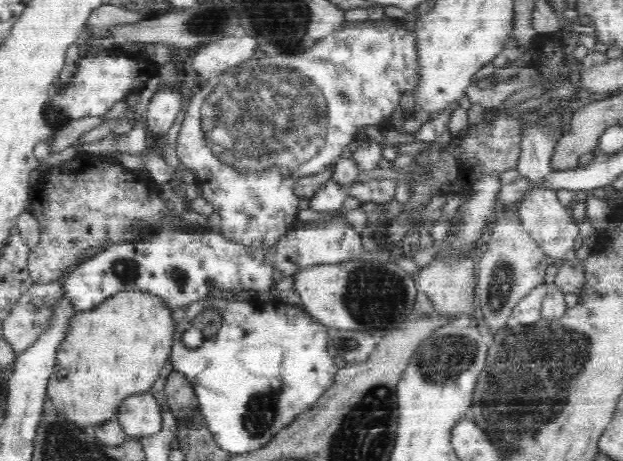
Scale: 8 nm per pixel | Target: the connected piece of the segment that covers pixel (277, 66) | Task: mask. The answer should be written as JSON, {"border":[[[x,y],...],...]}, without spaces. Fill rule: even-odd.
{"border":[[[367,20],[367,23],[347,23],[347,27],[341,27],[335,30],[335,33],[327,35],[316,45],[313,45],[306,51],[299,51],[295,55],[289,53],[279,53],[275,57],[261,53],[255,53],[251,59],[235,65],[232,69],[227,69],[225,73],[213,77],[201,84],[201,88],[194,90],[191,103],[183,115],[181,129],[176,139],[176,154],[180,162],[195,174],[194,185],[199,189],[200,195],[207,199],[214,207],[214,211],[221,216],[219,231],[223,236],[230,238],[235,243],[241,243],[245,246],[259,248],[260,246],[274,246],[276,241],[288,229],[299,223],[296,219],[299,211],[298,197],[275,197],[275,187],[277,183],[277,173],[285,178],[293,178],[296,183],[300,178],[321,172],[325,167],[334,165],[340,158],[339,155],[346,151],[351,141],[356,141],[355,135],[360,133],[362,128],[379,127],[387,123],[393,115],[393,111],[399,107],[399,101],[405,95],[413,93],[417,83],[420,81],[419,76],[419,55],[417,54],[417,39],[413,31],[407,31],[403,25],[395,20]]]}

